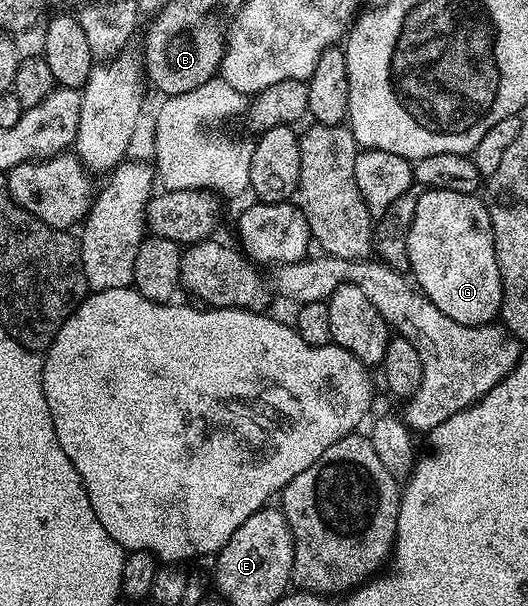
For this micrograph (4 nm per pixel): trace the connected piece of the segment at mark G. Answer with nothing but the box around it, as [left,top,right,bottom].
[407,189,501,326]

